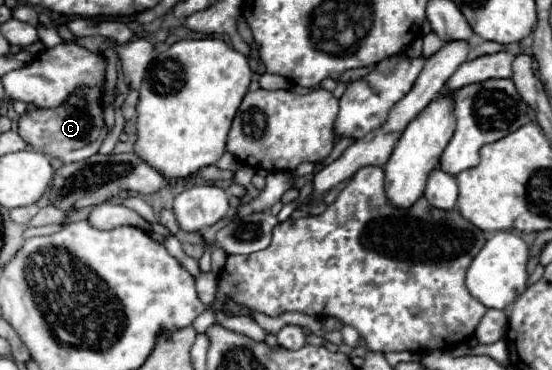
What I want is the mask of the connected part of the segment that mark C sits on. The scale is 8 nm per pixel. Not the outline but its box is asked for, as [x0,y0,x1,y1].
[19,89,107,161]

